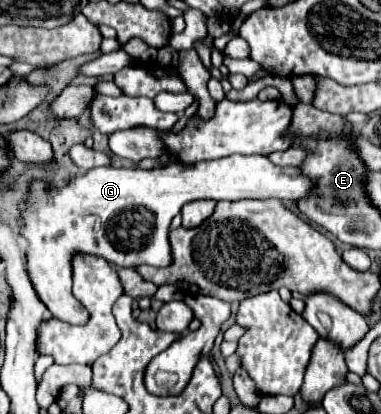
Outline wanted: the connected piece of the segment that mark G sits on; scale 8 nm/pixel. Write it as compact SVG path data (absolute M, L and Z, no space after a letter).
M232 154L220 160L184 164L174 162L164 168L92 168L84 176L70 180L58 192L46 190L44 182L34 182L28 206L22 214L22 236L30 246L26 268L40 300L54 318L84 326L88 310L72 294L70 258L76 252L96 254L114 266L136 268L140 264L168 266L172 262L168 230L176 214L190 200L244 200L280 198L298 200L308 196L312 180L298 168L274 166L266 156Z

